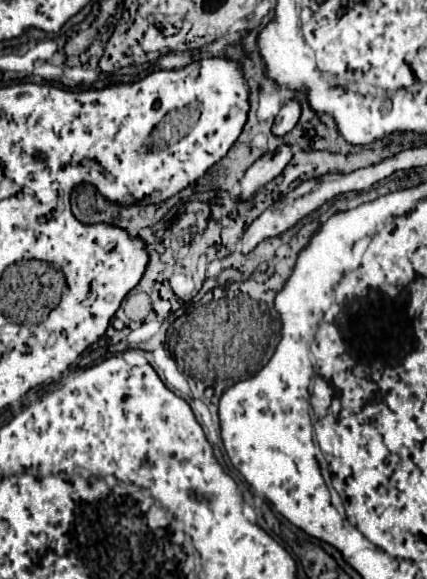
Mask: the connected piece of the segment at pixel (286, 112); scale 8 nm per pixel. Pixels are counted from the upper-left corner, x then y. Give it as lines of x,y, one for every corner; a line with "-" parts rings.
291,99
287,105
281,107
279,115
275,117
275,123
273,123
273,133
283,137
287,135
299,121
301,117
301,101
299,99

